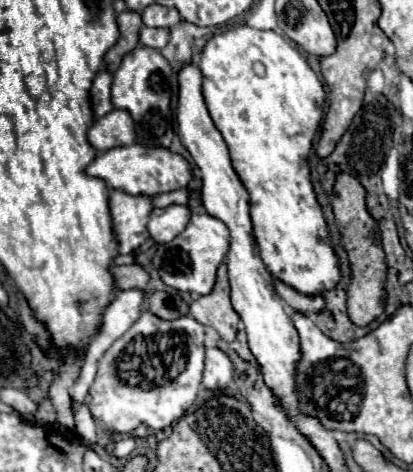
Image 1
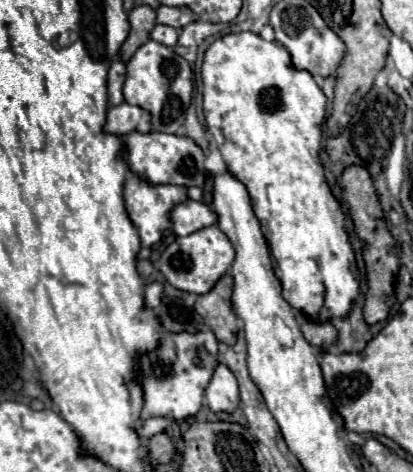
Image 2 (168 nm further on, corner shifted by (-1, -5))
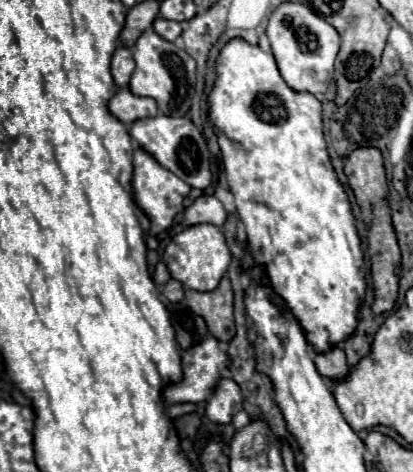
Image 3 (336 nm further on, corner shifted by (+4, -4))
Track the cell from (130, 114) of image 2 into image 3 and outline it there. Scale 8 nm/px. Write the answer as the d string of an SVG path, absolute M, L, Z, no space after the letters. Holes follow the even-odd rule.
M121 87L113 99L109 101L109 111L129 125L131 121L143 119L143 117L155 117L157 115L157 103L151 97L139 97L133 95L129 87Z

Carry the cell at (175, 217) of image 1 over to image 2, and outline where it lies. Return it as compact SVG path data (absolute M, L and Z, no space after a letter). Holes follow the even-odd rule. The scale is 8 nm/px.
M186 200L172 208L170 222L172 222L172 232L176 236L188 236L204 226L216 224L216 214L202 202Z

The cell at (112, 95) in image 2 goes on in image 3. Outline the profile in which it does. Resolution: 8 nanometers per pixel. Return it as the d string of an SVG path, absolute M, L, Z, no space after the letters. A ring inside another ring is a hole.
M129 47L115 49L113 59L111 59L111 73L113 73L113 79L119 87L125 87L129 83L133 69L135 69L135 61L133 61L131 49Z

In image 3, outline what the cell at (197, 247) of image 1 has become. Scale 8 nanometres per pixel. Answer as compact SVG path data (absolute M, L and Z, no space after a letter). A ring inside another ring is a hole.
M193 225L171 239L171 243L165 247L163 261L165 261L171 277L181 281L185 287L195 289L195 291L213 291L219 285L223 273L227 271L227 267L231 263L231 251L229 251L219 227Z

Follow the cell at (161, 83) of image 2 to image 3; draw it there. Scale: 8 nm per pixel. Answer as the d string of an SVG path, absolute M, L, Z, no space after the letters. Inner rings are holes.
M147 29L139 37L139 41L133 47L133 57L135 57L135 71L131 75L131 91L135 95L147 95L153 97L159 105L159 113L163 115L173 115L173 117L183 117L187 115L193 99L193 85L195 85L195 75L197 75L197 65L189 57L189 53L175 43L159 37L153 29Z

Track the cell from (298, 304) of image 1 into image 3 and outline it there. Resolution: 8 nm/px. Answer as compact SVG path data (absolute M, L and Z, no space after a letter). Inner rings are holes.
M335 347L335 349L331 349L329 353L323 353L323 355L313 355L313 361L315 361L317 371L333 383L345 381L349 371L351 371L345 353L339 347Z

